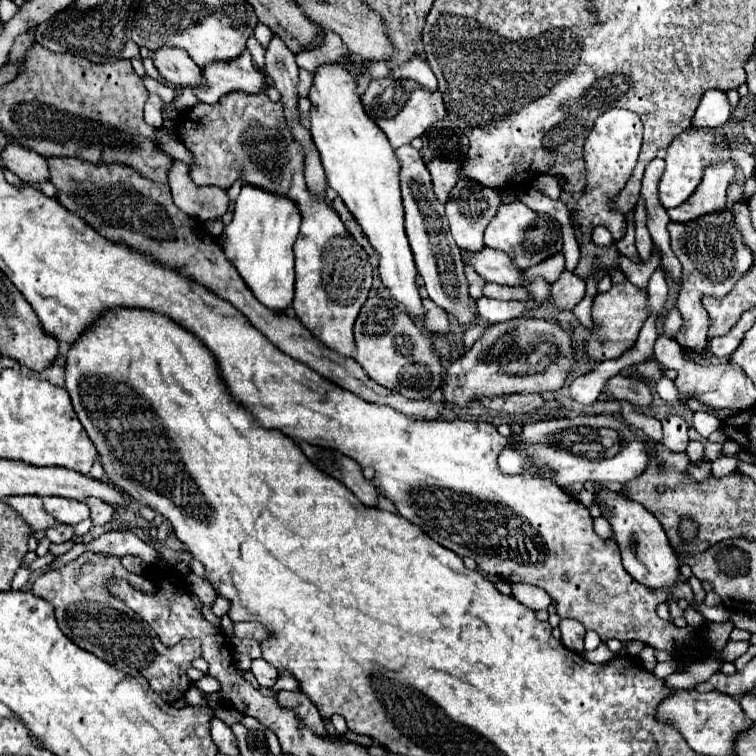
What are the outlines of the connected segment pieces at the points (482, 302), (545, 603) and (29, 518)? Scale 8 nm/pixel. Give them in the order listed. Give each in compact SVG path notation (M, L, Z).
M481 296L477 300L477 314L491 322L491 324L497 324L497 322L505 322L505 320L511 320L511 318L519 318L525 314L525 302L505 302L505 300L491 300L487 296Z
M511 584L511 590L513 590L513 596L521 604L529 606L531 610L547 610L551 604L549 594L545 590L531 586L531 584Z
M11 496L9 506L33 528L33 530L47 530L55 524L51 514L43 510L43 502L39 496Z

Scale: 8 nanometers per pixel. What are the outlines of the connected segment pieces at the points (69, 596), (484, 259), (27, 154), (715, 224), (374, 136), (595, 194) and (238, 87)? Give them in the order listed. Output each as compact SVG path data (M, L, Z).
M83 552L77 560L69 562L61 570L49 570L37 576L31 590L33 594L47 598L53 604L59 628L67 638L71 638L83 650L115 666L117 670L129 676L147 678L151 688L165 702L173 704L175 700L183 698L191 686L187 670L191 668L191 662L201 656L201 642L181 640L177 646L163 646L159 636L151 630L151 626L147 626L147 622L143 622L143 618L139 618L139 614L131 612L123 600L113 598L107 586L107 582L113 578L127 580L135 590L139 588L141 592L157 594L155 584L149 578L125 570L117 556L95 552Z
M483 248L479 250L479 254L467 254L467 250L461 250L461 256L465 260L465 264L473 266L475 272L485 280L485 282L497 282L497 284L521 284L521 270L511 264L509 256L499 252L499 250L491 250L491 248Z
M7 144L1 152L3 164L17 174L25 184L45 184L47 182L47 160L37 152L21 148L17 144Z
M723 208L715 214L705 214L703 218L695 218L691 222L669 222L667 226L671 236L671 250L679 258L681 270L681 290L677 298L677 308L683 316L683 328L675 336L675 340L685 350L703 352L709 330L709 314L703 308L701 300L705 296L725 298L731 288L741 280L741 276L753 266L753 252L745 246L739 228L735 226L733 208Z
M329 64L317 70L311 100L311 136L321 154L327 184L339 194L349 212L355 216L369 244L379 254L379 276L391 298L397 300L407 316L431 338L431 346L441 360L449 360L455 344L447 336L431 334L425 328L425 310L417 286L417 268L403 226L403 204L399 192L399 160L387 136L365 114L355 78L339 64Z
M613 108L607 110L605 114L601 114L595 120L595 126L591 130L591 134L585 140L583 146L583 158L587 162L587 190L581 196L581 200L575 204L573 212L575 212L575 222L579 224L579 228L583 230L583 244L581 244L581 262L575 268L575 274L579 274L581 278L587 278L591 272L597 270L597 266L593 264L593 258L599 258L605 266L615 266L619 252L615 246L595 246L591 242L591 228L595 226L605 226L609 228L609 232L613 234L615 240L625 236L627 224L625 224L625 216L617 214L609 208L607 200L617 196L619 190L627 184L637 158L639 158L639 148L641 148L641 134L643 134L643 124L639 120L639 116L631 110L623 110L623 108Z
M245 50L245 54L241 54L237 60L207 64L203 74L207 80L207 88L193 92L201 102L207 104L215 104L221 96L229 92L257 94L259 90L267 88L267 78L261 70L255 68L249 50Z

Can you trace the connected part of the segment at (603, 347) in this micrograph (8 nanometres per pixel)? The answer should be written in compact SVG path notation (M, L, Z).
M611 268L609 276L611 276L611 282L613 282L611 290L609 292L599 292L593 298L593 308L591 308L593 328L589 330L589 334L591 334L589 340L585 342L585 354L595 362L603 362L603 360L609 360L609 358L619 358L625 350L629 350L635 344L637 334L641 330L641 324L649 314L649 310L647 310L647 290L635 288L619 268Z

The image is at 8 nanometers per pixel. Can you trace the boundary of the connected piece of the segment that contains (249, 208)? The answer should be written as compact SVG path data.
M247 186L247 192L241 192L237 198L231 224L221 234L225 256L233 262L255 298L273 310L283 312L293 300L293 242L299 234L299 224L299 206L295 206L291 198Z

